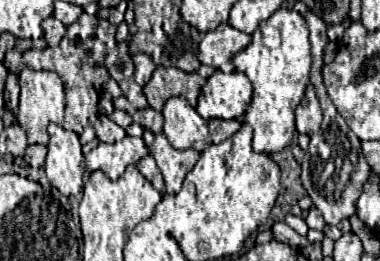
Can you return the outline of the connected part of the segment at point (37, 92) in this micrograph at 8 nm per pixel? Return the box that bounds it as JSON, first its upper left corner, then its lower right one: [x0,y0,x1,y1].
[16,68,64,144]

